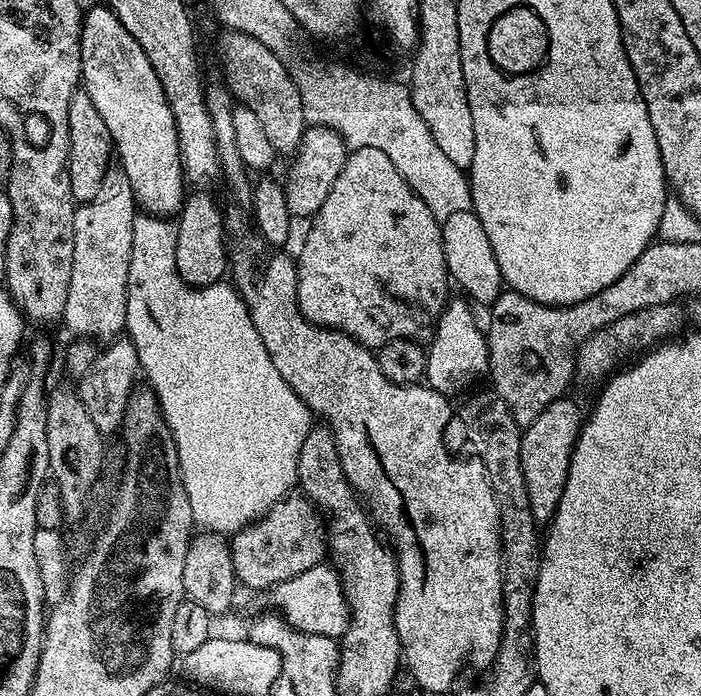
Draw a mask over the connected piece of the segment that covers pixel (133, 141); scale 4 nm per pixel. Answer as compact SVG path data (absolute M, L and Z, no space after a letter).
M107 6L90 8L83 13L80 35L80 78L83 91L90 94L98 114L102 114L102 122L106 122L106 130L110 130L118 164L120 160L119 171L130 182L137 205L151 216L175 217L184 207L186 177L180 161L180 143L174 114L162 90L162 82L158 82L158 74L154 74L154 66L150 66L150 58L146 58L146 50L138 46L134 34L130 34L130 30L122 26L120 19Z

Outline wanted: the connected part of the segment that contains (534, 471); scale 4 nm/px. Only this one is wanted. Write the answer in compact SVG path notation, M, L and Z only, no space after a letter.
M561 398L550 402L534 422L523 429L520 438L520 457L522 458L522 474L526 482L526 494L530 498L530 510L538 522L551 521L556 513L558 502L562 498L562 490L566 486L566 474L570 470L570 458L580 433L582 412L569 398Z

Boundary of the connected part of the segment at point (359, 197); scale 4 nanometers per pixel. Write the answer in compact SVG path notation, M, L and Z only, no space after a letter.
M374 146L365 148L353 148L348 153L348 160L342 166L342 174L334 178L334 186L330 186L330 194L326 194L326 202L311 217L312 229L304 236L304 245L300 248L300 256L295 257L296 262L296 304L300 307L300 312L311 323L317 324L320 328L332 328L336 332L345 332L347 336L353 336L359 344L366 348L379 350L383 344L388 344L391 340L416 340L420 335L431 333L434 325L440 318L440 311L450 299L448 286L450 287L450 277L443 254L443 234L441 232L441 221L437 220L434 214L414 194L414 190L394 170L394 162L382 154L382 150L374 150Z

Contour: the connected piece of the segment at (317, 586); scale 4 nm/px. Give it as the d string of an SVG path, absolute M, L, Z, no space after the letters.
M331 563L315 564L310 566L310 570L302 570L302 574L294 578L286 578L286 582L278 582L267 589L266 596L276 607L273 609L284 617L284 621L300 632L339 638L348 628L350 617L348 600L344 596L344 583L340 581L339 571Z

